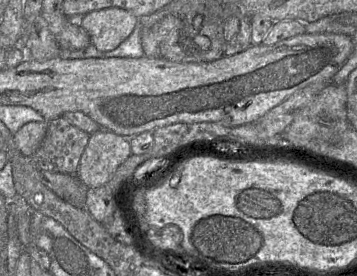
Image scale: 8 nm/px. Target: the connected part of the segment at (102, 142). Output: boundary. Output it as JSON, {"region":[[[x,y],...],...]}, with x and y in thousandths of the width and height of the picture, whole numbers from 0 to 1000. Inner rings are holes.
{"region":[[[289,467],[255,486],[224,576],[216,641],[246,681],[272,681],[300,667],[331,605],[370,558],[361,504]]]}

